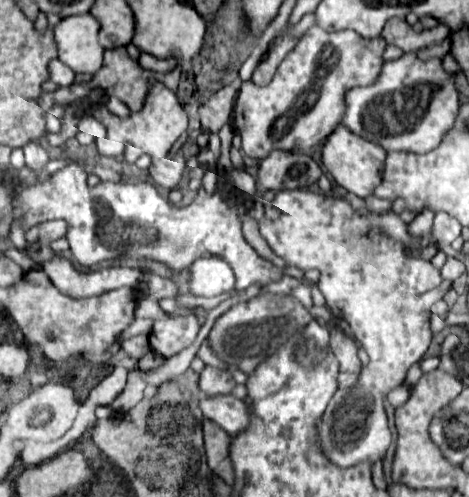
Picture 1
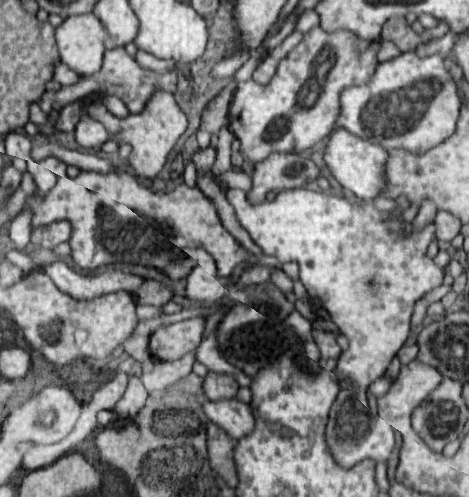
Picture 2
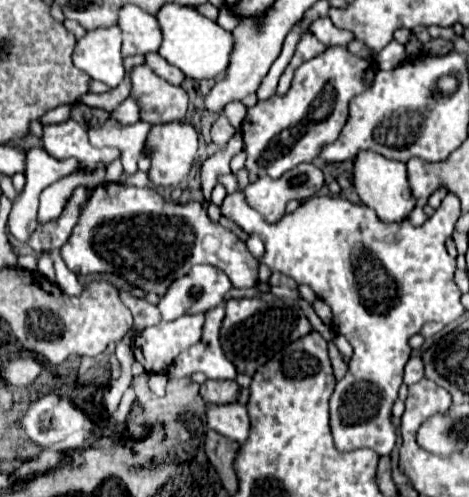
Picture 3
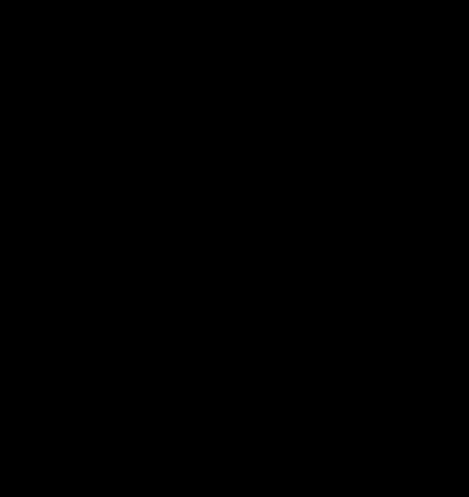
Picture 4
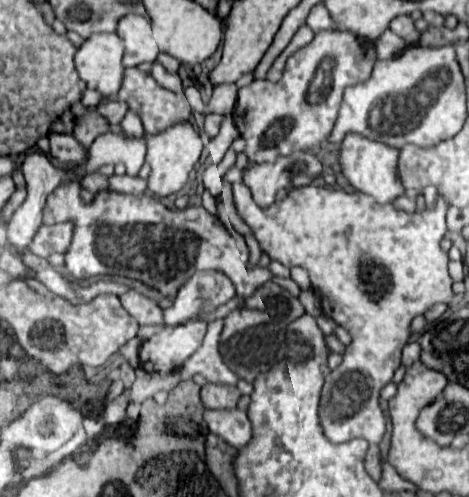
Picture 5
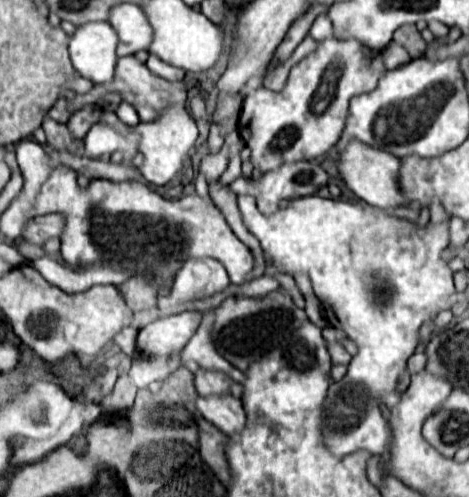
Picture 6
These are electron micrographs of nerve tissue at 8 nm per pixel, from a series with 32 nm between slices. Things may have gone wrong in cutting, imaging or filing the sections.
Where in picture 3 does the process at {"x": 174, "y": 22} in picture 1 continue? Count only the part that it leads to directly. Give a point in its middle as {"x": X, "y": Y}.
{"x": 199, "y": 46}

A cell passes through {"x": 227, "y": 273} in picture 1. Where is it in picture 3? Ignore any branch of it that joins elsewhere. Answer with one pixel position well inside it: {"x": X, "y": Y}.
{"x": 205, "y": 287}

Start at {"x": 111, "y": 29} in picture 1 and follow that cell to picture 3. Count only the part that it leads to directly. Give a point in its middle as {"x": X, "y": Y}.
{"x": 142, "y": 35}

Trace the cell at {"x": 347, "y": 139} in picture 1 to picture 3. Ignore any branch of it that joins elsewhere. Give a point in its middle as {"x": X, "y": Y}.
{"x": 381, "y": 182}

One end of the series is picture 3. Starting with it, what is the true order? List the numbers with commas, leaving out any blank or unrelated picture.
3, 5, 6, 2, 1

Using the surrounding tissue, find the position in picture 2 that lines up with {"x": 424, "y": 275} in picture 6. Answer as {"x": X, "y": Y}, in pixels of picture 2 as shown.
{"x": 413, "y": 268}

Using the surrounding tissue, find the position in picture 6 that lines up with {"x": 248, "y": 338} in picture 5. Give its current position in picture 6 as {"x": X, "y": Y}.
{"x": 243, "y": 328}

